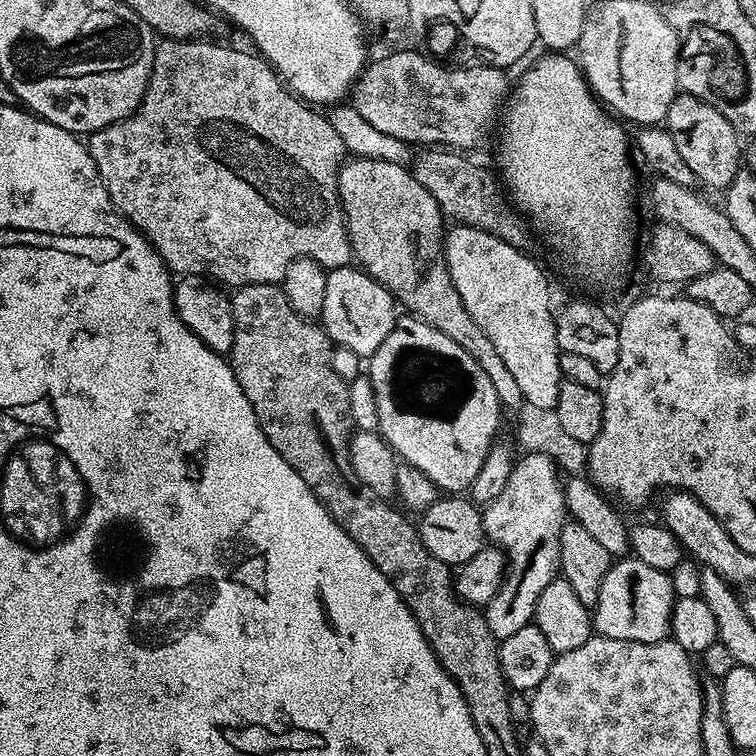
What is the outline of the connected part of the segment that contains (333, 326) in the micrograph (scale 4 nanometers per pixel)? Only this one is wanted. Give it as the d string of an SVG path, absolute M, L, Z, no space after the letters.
M359 266L331 269L326 275L326 294L323 295L318 317L324 333L333 345L341 344L362 358L370 358L386 342L386 334L394 330L398 319L398 301L388 289Z

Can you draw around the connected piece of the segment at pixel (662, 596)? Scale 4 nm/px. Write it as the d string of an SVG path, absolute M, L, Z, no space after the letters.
M635 558L617 559L606 570L598 602L591 609L595 635L634 642L667 640L672 631L672 605L677 599L669 573L654 570L654 566L646 566L646 562Z

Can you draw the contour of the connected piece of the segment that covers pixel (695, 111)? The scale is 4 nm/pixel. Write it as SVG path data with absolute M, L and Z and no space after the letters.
M680 92L674 98L666 121L668 133L678 146L678 154L686 161L686 166L702 185L708 188L726 190L734 182L734 178L742 170L742 137L740 133L710 106L710 102L702 102L702 98L694 98L688 92Z

